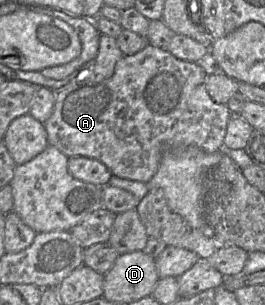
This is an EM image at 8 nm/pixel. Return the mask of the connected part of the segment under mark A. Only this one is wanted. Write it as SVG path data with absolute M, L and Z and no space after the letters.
M147 44L141 51L122 56L110 78L91 74L55 91L55 103L44 127L48 143L68 157L82 156L104 163L112 175L148 183L156 174L165 151L197 147L212 153L225 150L224 138L232 116L226 104L215 102L205 86L206 72L196 63L174 57L167 50Z

